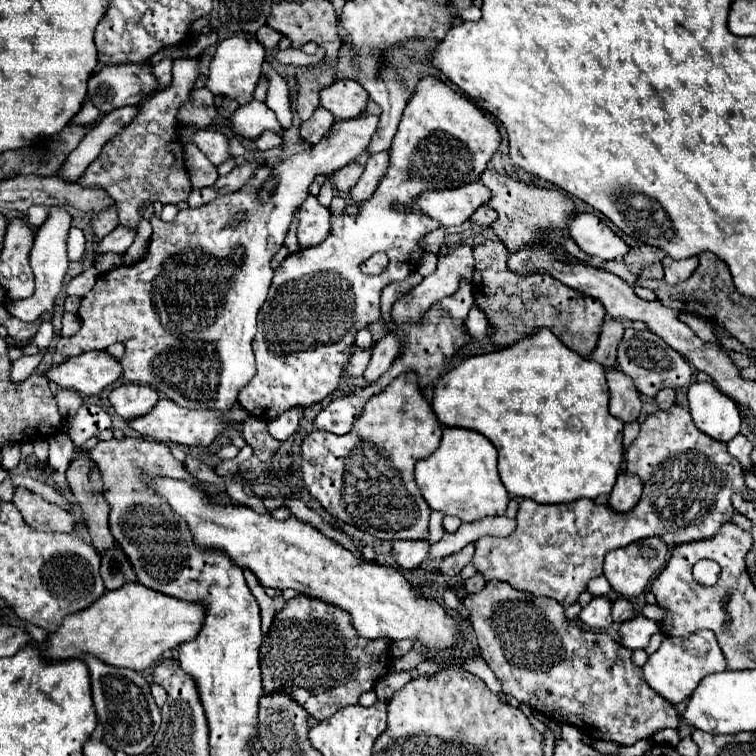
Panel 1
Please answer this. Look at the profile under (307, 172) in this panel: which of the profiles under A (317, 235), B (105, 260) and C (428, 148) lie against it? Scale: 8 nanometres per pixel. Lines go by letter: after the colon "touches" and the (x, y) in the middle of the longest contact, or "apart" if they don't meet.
A: touches (302, 203)
B: touches (112, 268)
C: touches (254, 337)

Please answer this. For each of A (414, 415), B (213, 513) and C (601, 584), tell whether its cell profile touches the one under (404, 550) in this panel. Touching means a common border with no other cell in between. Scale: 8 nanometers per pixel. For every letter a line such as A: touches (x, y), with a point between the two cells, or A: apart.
A: touches (410, 540)
B: touches (400, 569)
C: apart

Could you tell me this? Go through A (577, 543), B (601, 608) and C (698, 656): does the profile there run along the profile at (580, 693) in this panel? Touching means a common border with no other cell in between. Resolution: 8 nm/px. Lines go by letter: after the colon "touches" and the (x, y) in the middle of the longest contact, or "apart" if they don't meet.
A: touches (527, 592)
B: touches (589, 628)
C: touches (655, 690)

